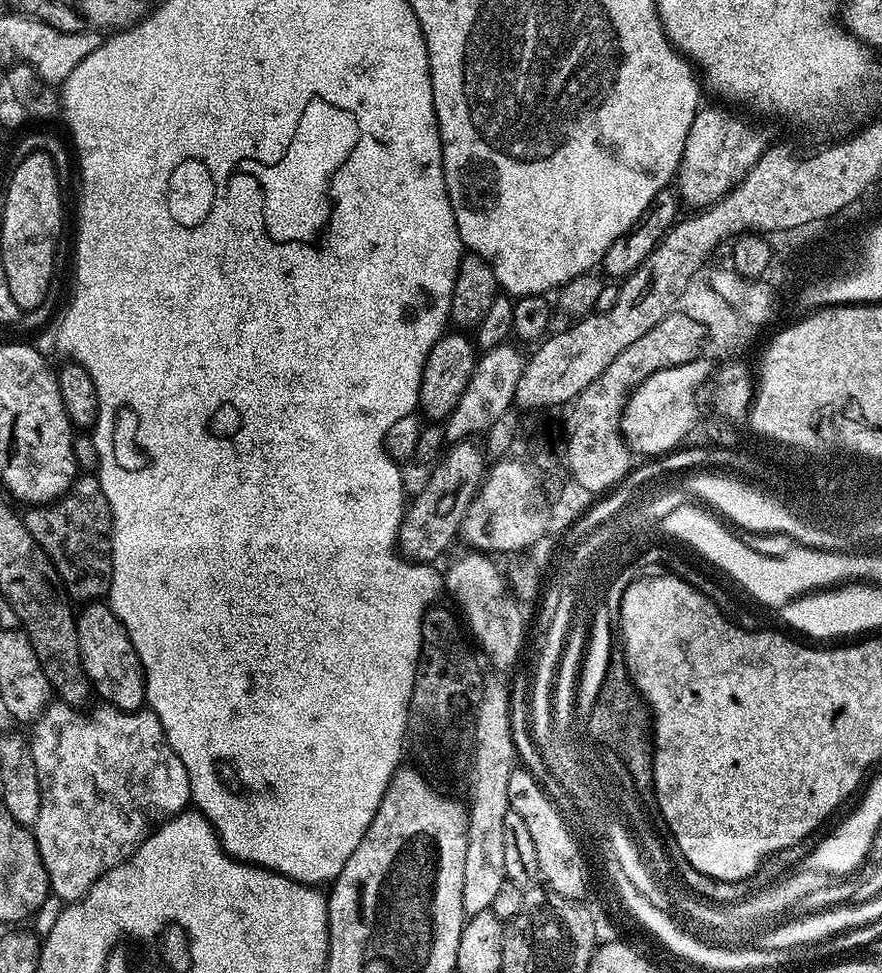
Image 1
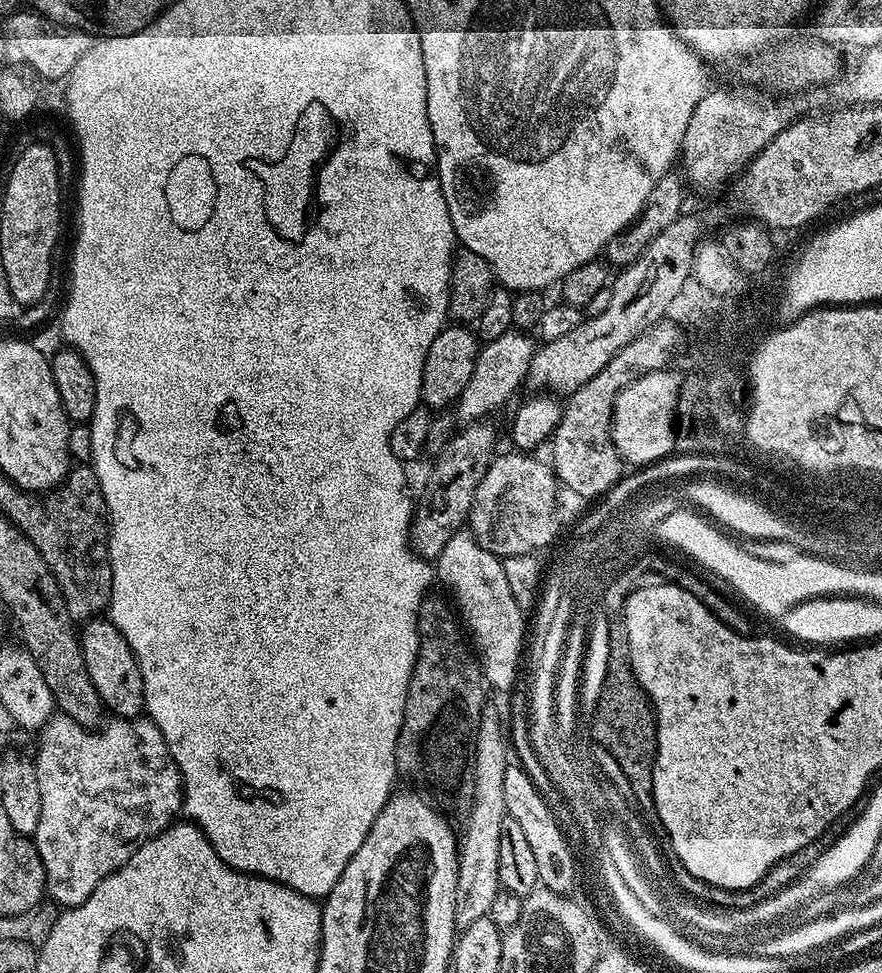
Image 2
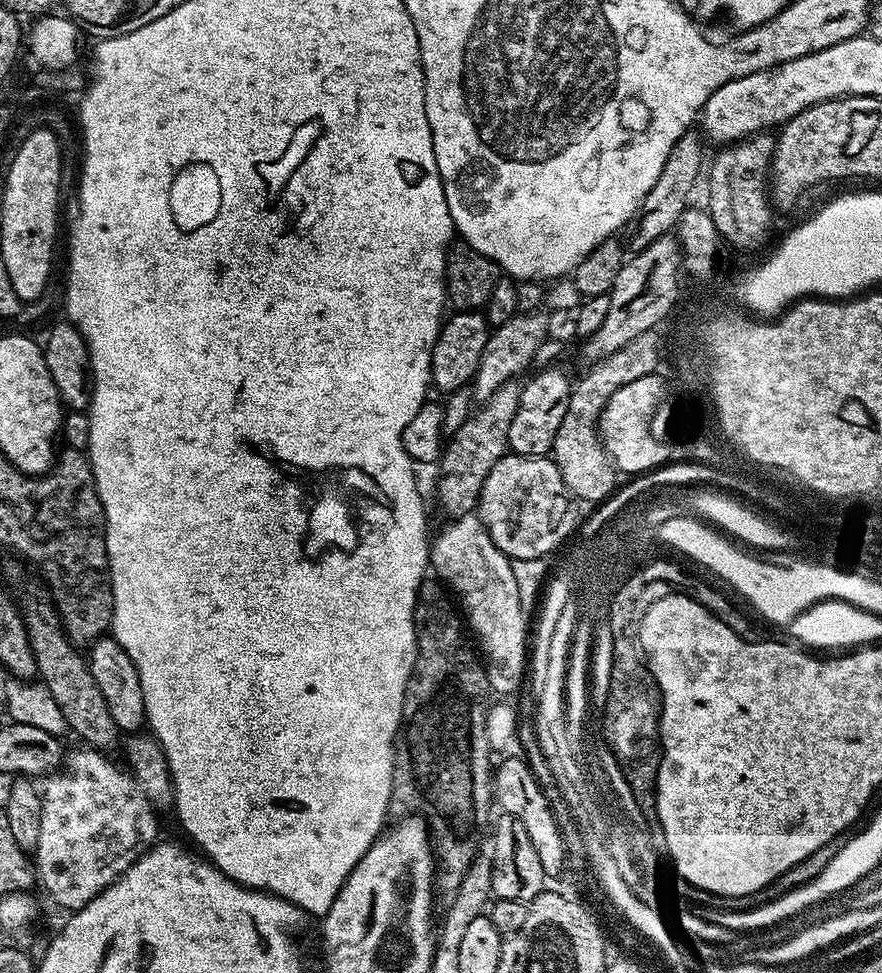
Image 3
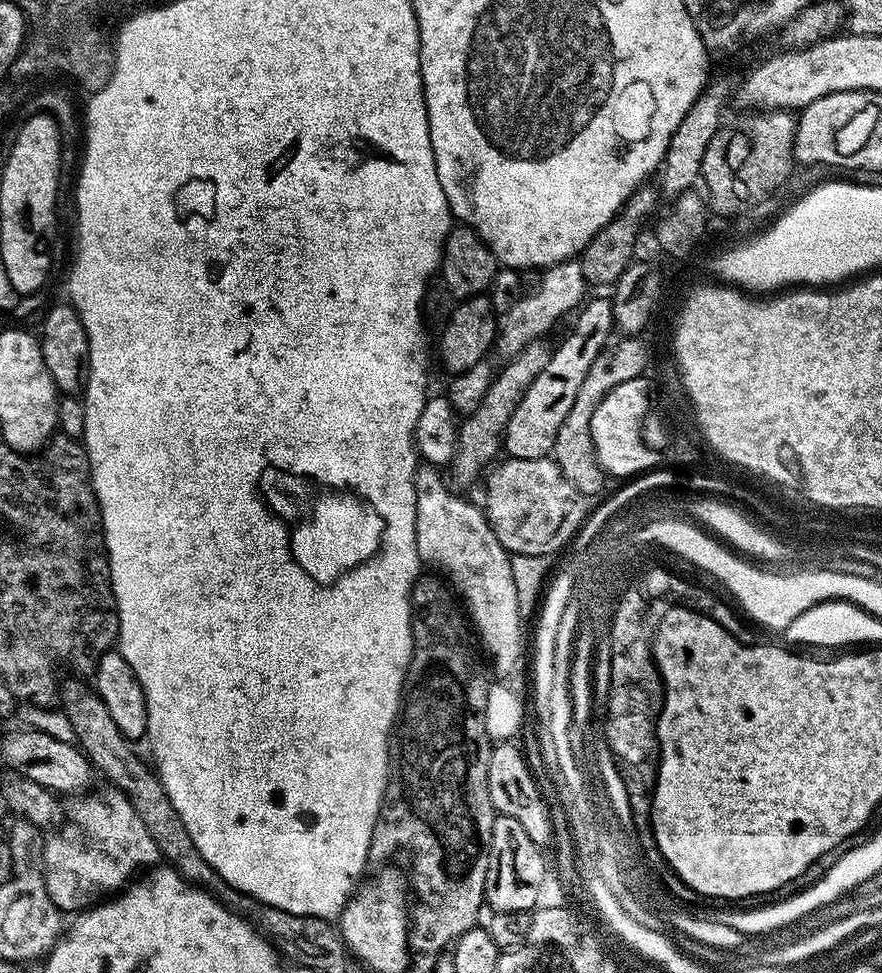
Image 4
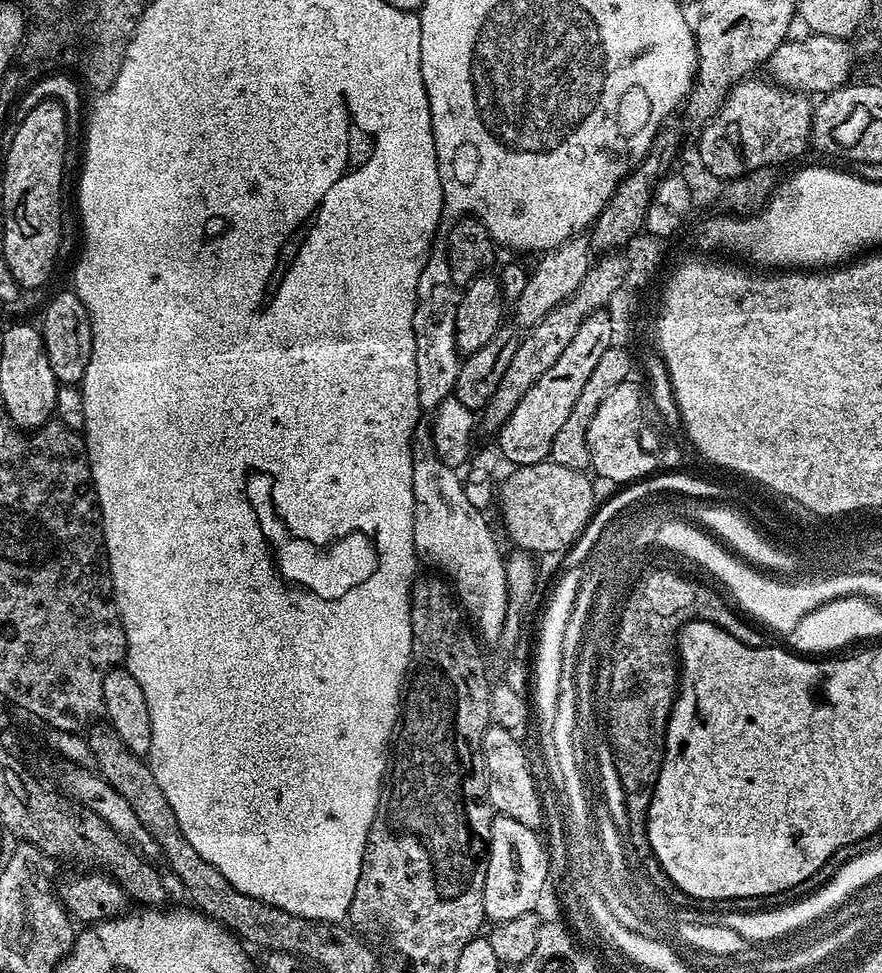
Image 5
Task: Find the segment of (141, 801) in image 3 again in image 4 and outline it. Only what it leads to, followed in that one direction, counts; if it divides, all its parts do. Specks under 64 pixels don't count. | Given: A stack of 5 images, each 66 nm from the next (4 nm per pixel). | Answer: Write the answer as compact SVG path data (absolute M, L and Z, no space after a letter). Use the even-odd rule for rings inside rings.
M112 790L109 793L108 804L88 794L67 805L67 819L72 819L73 826L84 836L49 835L45 839L44 885L46 894L50 894L50 902L54 902L61 913L76 914L87 909L97 898L123 889L139 868L147 869L161 859L154 838L150 838L150 830L142 826L142 818L138 818L134 806L121 792Z

